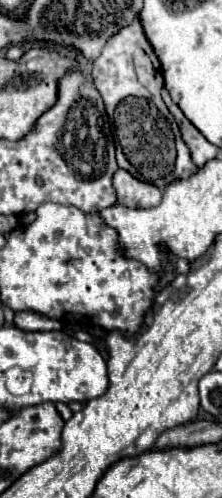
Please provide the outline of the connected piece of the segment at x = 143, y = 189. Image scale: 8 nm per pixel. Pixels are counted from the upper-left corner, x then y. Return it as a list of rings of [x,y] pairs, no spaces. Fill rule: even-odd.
[[[117,170],[113,174],[113,186],[117,190],[117,202],[123,206],[149,208],[161,202],[161,190],[149,182],[141,182],[127,170]]]

